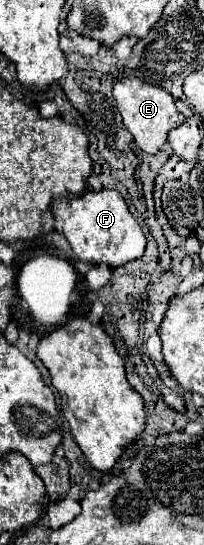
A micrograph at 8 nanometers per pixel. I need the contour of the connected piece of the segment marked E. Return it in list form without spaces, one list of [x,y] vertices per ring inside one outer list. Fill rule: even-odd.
[[[126,77],[114,85],[112,93],[116,99],[118,111],[122,115],[122,123],[134,135],[134,139],[138,139],[138,147],[146,153],[158,153],[162,143],[168,139],[170,127],[176,127],[178,123],[184,121],[184,115],[178,113],[174,105],[174,97],[164,87],[146,83],[138,77]]]

